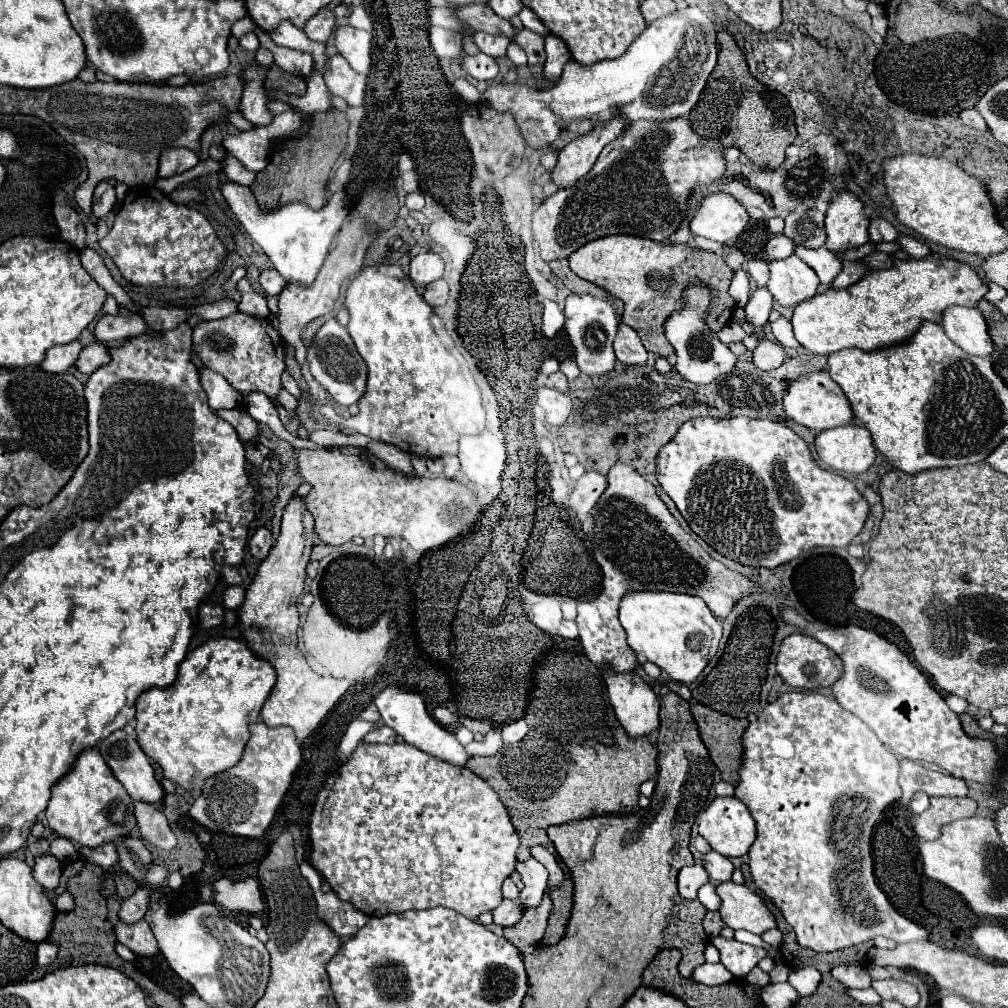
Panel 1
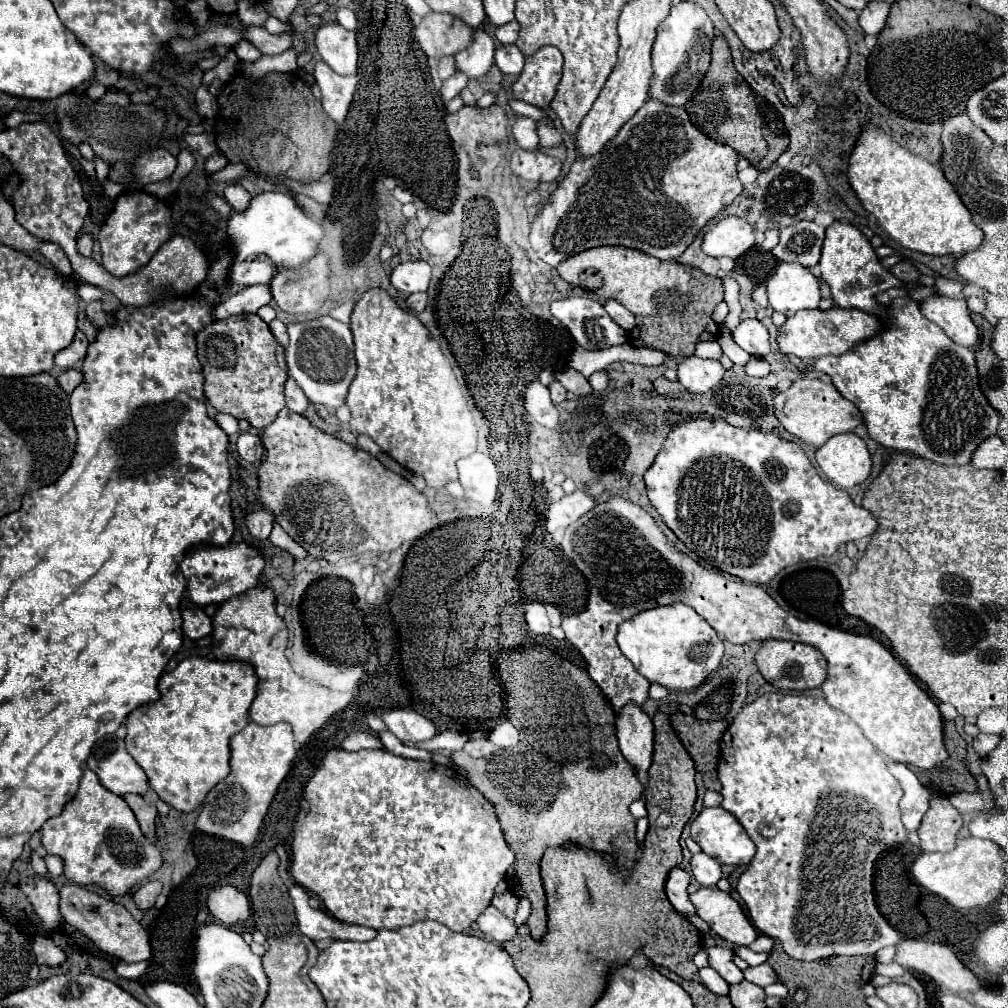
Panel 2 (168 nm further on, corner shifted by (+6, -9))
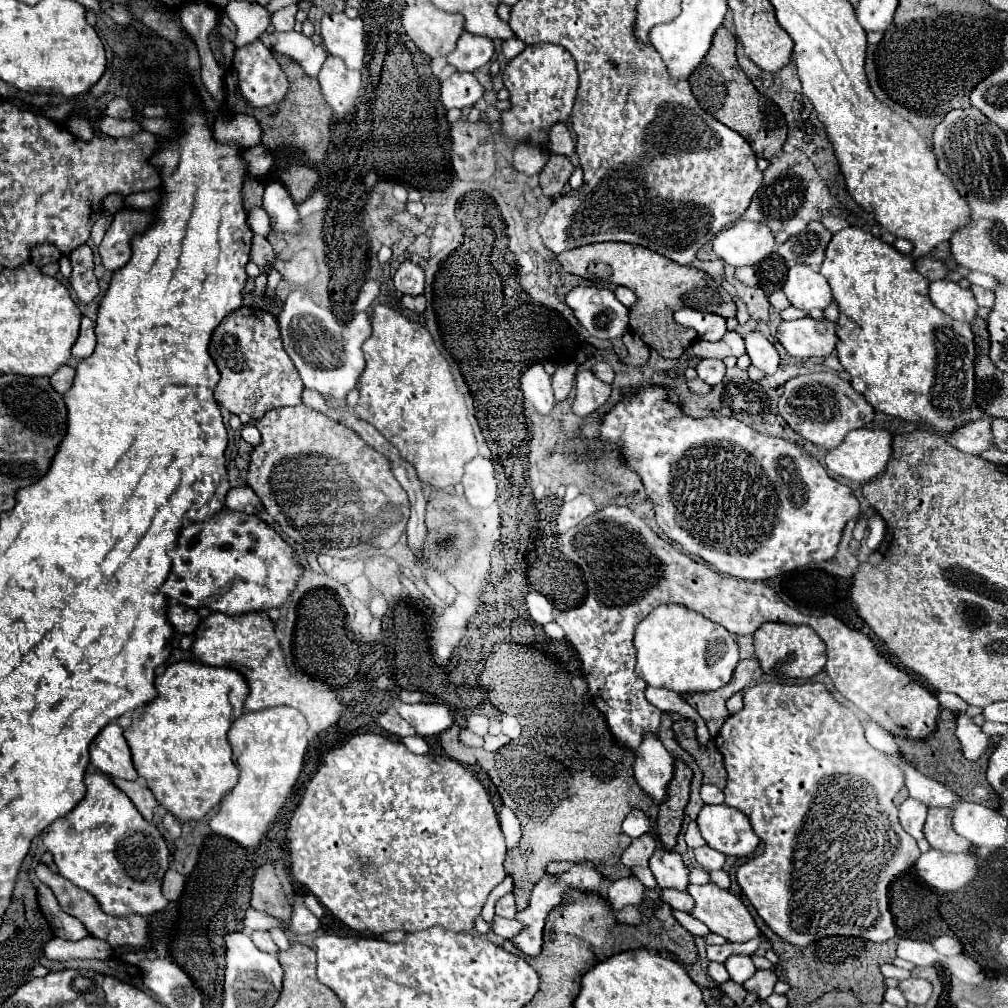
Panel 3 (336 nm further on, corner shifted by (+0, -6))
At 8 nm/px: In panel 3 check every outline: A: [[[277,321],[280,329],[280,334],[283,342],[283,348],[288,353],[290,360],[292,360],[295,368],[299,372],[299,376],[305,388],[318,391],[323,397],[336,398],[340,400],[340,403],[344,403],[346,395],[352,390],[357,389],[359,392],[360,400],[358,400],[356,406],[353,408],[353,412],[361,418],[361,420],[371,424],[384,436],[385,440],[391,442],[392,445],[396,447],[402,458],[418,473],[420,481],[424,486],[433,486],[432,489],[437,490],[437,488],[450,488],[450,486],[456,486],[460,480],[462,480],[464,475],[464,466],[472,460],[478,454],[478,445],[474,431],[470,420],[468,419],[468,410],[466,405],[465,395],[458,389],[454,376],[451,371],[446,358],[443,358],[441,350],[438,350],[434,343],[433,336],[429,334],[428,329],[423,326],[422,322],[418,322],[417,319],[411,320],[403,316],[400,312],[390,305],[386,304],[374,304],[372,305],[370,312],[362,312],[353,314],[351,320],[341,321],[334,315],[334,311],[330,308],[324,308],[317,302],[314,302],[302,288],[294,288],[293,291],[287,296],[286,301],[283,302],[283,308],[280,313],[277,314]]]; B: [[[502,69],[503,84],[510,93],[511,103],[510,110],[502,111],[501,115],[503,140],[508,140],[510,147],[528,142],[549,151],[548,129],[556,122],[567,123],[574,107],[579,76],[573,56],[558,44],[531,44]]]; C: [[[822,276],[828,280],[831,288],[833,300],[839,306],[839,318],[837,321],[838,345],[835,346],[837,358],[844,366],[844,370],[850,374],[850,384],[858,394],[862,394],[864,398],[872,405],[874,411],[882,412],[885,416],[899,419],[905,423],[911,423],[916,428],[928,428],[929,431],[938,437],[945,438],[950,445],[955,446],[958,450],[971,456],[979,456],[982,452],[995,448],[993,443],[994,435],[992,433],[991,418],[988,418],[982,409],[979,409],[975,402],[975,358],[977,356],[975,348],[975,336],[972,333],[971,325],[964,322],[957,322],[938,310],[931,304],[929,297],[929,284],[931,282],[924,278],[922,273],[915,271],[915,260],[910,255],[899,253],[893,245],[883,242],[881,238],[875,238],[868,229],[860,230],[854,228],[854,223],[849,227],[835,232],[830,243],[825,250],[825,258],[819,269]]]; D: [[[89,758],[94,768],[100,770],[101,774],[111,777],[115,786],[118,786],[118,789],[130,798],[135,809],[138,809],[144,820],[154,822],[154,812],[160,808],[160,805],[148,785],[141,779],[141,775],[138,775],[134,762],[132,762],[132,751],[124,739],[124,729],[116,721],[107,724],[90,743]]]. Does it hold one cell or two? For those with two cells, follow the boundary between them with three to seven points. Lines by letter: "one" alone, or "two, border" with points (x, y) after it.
A: two, border (369, 312), (370, 333), (361, 345), (364, 369), (359, 376), (356, 387)
B: one
C: two, border (987, 418), (984, 417), (971, 421), (958, 427), (948, 439)
D: two, border (111, 778), (126, 779), (140, 779)

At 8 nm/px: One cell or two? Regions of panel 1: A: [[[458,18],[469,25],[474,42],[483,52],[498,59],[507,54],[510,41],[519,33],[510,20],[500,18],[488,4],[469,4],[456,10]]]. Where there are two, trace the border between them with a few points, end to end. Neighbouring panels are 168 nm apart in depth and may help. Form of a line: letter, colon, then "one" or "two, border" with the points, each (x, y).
A: two, border (473, 30), (505, 35), (511, 39)

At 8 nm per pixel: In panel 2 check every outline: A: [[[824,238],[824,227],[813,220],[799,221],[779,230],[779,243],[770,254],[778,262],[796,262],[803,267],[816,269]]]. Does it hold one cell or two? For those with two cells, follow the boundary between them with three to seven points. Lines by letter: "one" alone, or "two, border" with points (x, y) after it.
A: one

